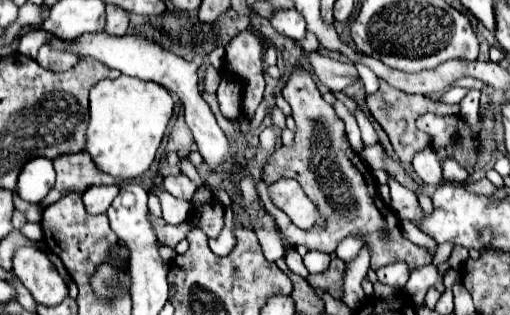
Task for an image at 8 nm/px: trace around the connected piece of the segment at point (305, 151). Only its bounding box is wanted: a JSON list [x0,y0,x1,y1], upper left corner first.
[256,67,432,271]

